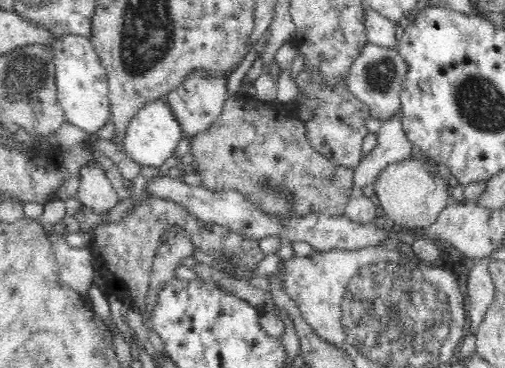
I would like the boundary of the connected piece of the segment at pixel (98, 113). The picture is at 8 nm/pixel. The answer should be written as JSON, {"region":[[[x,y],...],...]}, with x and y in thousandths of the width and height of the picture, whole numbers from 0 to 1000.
{"region":[[[121,95],[105,130],[113,272],[123,293],[127,323],[154,340],[176,367],[188,367],[218,323],[218,277],[210,190],[190,155],[176,103],[154,95]]]}

